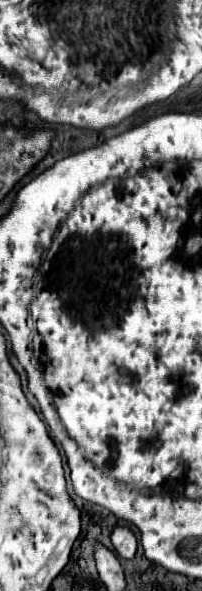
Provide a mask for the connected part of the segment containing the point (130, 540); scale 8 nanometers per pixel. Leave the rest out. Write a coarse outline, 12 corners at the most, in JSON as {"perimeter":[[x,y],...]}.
{"perimeter":[[114,528],[118,558],[134,558],[138,544],[130,528]]}

